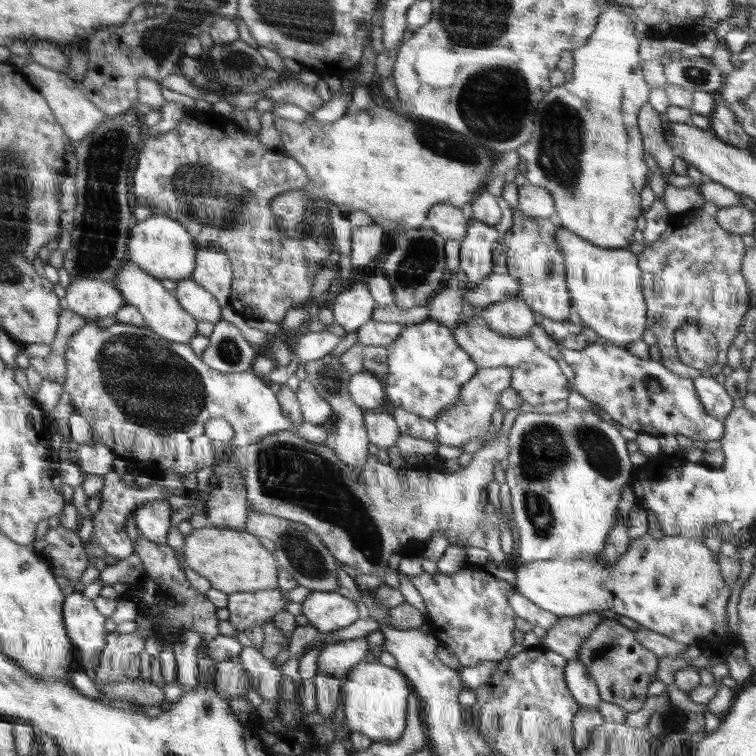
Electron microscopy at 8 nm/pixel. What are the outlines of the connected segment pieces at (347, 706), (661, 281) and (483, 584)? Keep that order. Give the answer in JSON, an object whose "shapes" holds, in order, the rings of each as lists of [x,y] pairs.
{"shapes":[[[[364,659],[348,669],[342,681],[343,724],[348,726],[349,732],[361,732],[373,742],[398,741],[407,725],[407,700],[412,694],[407,678],[397,668],[390,668],[378,659],[373,662]]],[[[698,209],[698,214],[692,216],[692,220],[688,222],[688,226],[672,226],[672,230],[666,230],[666,234],[662,234],[659,240],[650,243],[638,257],[638,264],[641,270],[641,281],[643,282],[643,295],[647,306],[647,321],[646,328],[656,336],[656,344],[660,347],[661,363],[670,372],[676,373],[684,378],[695,379],[699,376],[712,376],[722,372],[722,368],[727,364],[728,349],[733,344],[733,340],[738,334],[738,328],[743,324],[743,316],[748,312],[751,305],[751,295],[748,285],[746,284],[744,275],[741,273],[741,264],[747,247],[740,235],[731,233],[725,228],[722,228],[715,219],[714,215],[710,215]]],[[[462,568],[451,575],[443,575],[439,570],[435,574],[423,571],[420,575],[406,577],[422,596],[427,612],[438,628],[436,635],[439,644],[454,652],[461,668],[500,661],[516,644],[512,637],[516,616],[507,601],[507,592],[514,587],[504,580],[476,568]]]]}

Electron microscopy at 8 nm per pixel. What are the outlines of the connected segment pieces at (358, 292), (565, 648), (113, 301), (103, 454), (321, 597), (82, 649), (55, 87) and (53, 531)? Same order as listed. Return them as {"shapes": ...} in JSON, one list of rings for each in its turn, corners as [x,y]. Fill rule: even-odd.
{"shapes":[[[[362,281],[354,283],[348,290],[339,291],[330,303],[335,323],[340,324],[347,333],[358,330],[368,322],[376,305],[377,302],[369,293],[368,285]]],[[[593,610],[574,617],[561,617],[540,639],[540,647],[550,649],[567,659],[579,660],[579,648],[584,639],[600,624],[600,612]]],[[[86,277],[72,279],[64,298],[72,312],[91,321],[115,314],[126,304],[113,281]]],[[[95,437],[92,444],[80,444],[75,447],[78,453],[76,464],[84,474],[104,476],[114,471],[115,454]]],[[[314,591],[302,603],[302,613],[319,633],[344,628],[358,619],[356,601],[336,591]]],[[[82,592],[65,596],[62,611],[65,631],[78,650],[84,669],[99,665],[102,649],[110,636],[104,629],[106,615],[101,602],[85,597]]],[[[28,62],[20,71],[26,77],[27,84],[30,84],[37,92],[44,96],[52,114],[55,116],[58,124],[62,125],[66,136],[68,136],[72,143],[84,140],[84,138],[90,136],[106,117],[95,104],[92,104],[84,96],[80,85],[72,81],[64,73],[54,68],[42,66],[36,62]]],[[[63,526],[50,527],[41,541],[33,542],[33,552],[56,577],[64,577],[77,584],[89,566],[77,530]]]]}

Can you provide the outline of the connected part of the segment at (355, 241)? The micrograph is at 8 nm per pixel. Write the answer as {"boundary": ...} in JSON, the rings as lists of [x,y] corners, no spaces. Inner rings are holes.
{"boundary":[[[380,225],[352,229],[351,262],[354,268],[366,266],[382,249],[384,229]]]}

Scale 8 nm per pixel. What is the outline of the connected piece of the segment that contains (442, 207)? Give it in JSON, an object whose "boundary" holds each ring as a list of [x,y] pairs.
{"boundary":[[[446,201],[433,204],[427,212],[423,227],[432,228],[445,240],[462,241],[468,232],[470,214]]]}

